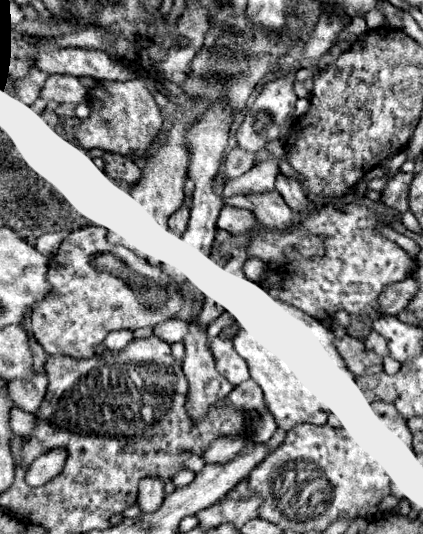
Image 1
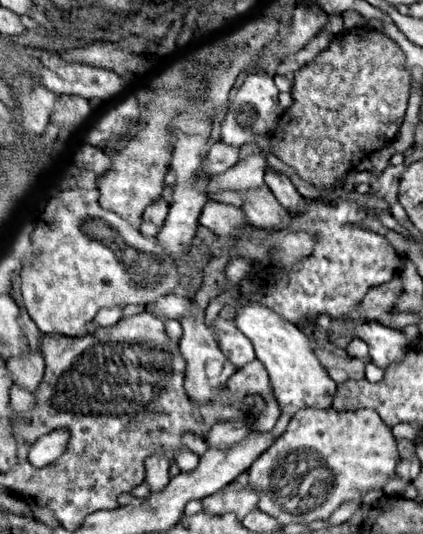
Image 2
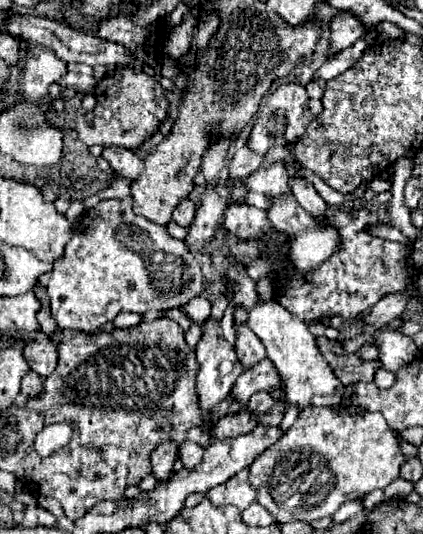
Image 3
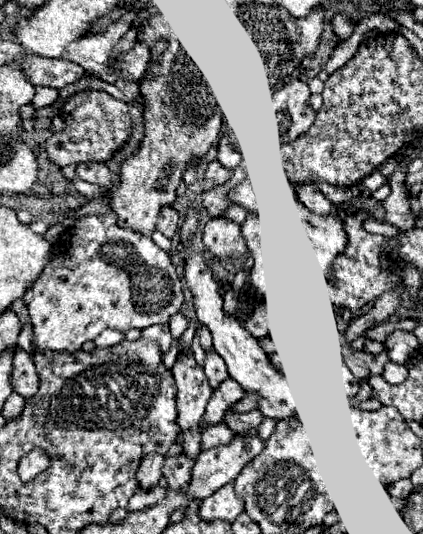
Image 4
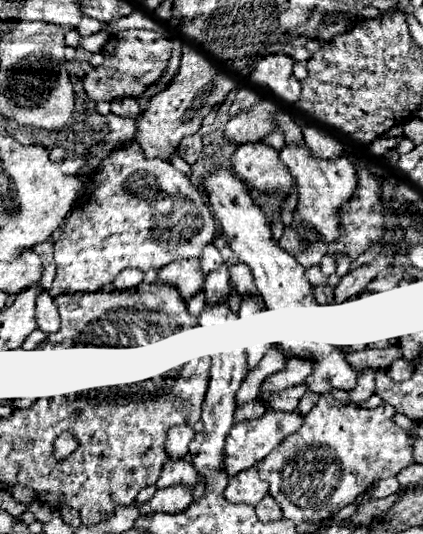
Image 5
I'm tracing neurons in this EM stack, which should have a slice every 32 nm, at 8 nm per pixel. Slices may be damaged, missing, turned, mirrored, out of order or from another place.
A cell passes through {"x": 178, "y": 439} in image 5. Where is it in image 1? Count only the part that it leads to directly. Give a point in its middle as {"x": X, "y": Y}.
{"x": 150, "y": 493}

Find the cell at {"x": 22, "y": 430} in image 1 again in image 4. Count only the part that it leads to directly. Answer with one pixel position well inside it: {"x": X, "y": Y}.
{"x": 14, "y": 405}

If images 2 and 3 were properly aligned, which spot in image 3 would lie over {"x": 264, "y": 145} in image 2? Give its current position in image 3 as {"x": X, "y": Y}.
{"x": 290, "y": 149}

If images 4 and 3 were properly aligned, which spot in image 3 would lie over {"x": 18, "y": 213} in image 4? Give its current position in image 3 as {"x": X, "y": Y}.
{"x": 42, "y": 190}

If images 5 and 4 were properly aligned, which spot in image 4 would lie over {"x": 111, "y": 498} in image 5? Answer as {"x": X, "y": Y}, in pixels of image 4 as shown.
{"x": 81, "y": 518}

